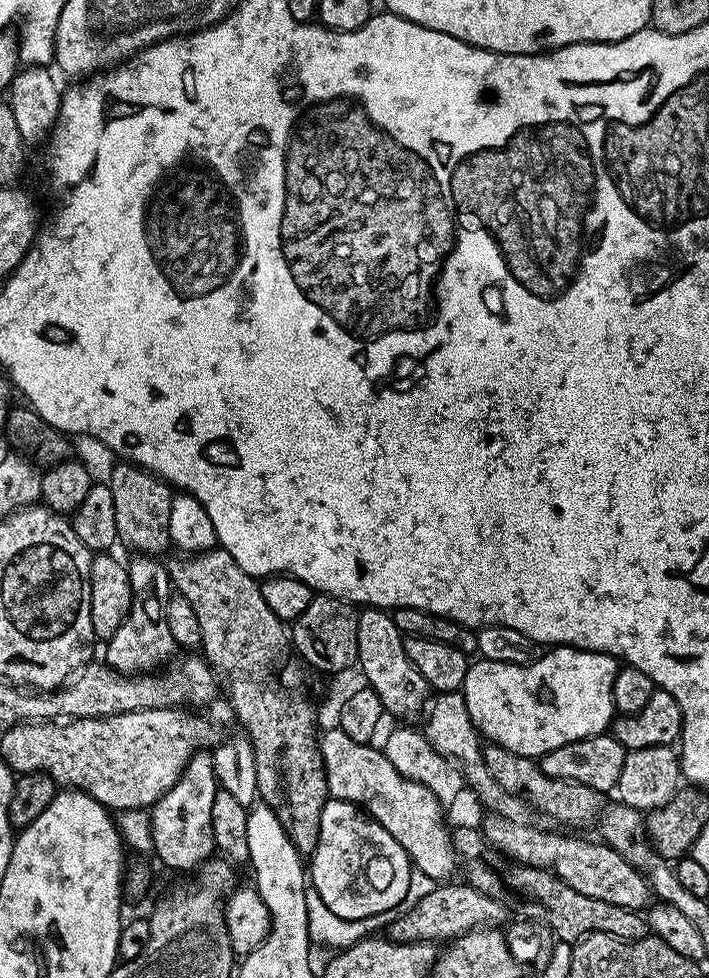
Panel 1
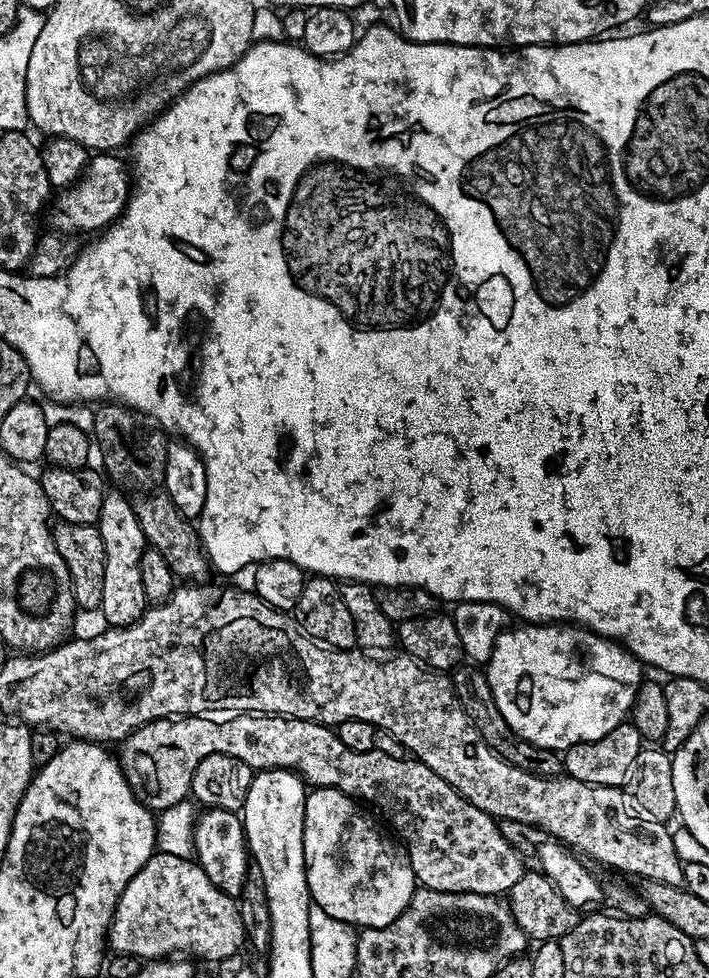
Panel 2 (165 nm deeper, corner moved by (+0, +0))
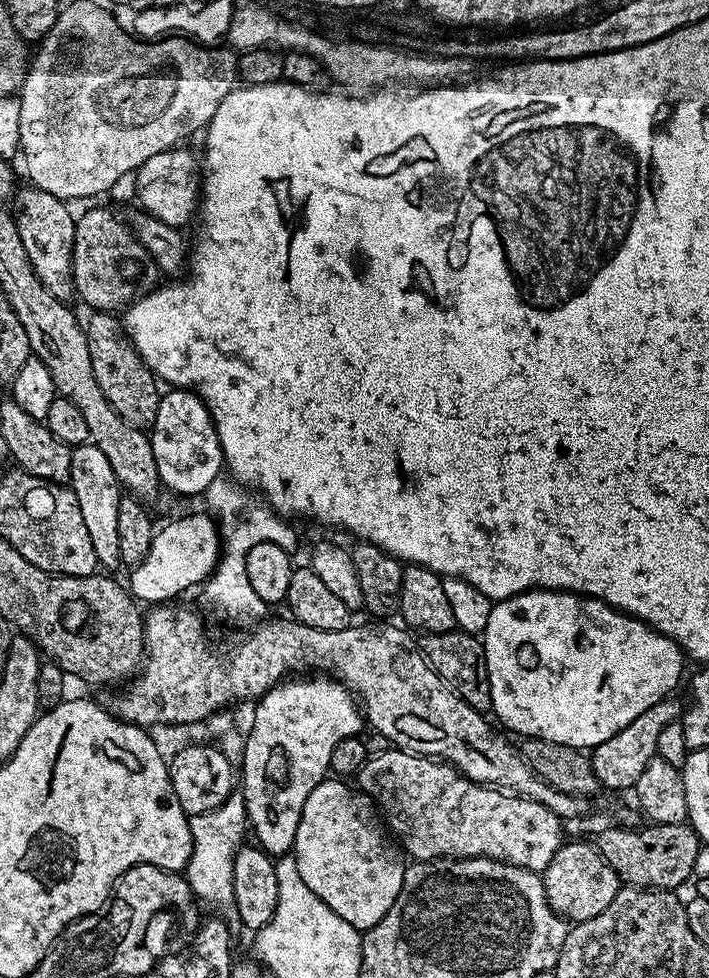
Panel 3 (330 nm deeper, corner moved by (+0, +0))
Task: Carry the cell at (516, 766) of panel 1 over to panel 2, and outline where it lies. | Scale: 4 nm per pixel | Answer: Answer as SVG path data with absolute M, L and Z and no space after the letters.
M461 666L455 669L451 673L450 683L462 710L466 710L470 722L476 727L478 734L482 734L486 746L490 746L490 750L494 750L494 754L498 754L506 762L510 762L530 774L538 774L539 776L561 775L561 753L552 752L549 748L534 746L530 742L526 742L526 738L514 734L514 730L510 730L510 722L506 722L506 718L502 718L502 710L498 710L498 702L494 702L494 690L490 690L487 671L480 666L468 667L472 668Z

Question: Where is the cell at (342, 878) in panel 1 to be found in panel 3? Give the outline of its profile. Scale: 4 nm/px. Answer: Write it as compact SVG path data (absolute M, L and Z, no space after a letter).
M325 778L310 790L310 798L306 798L306 806L302 806L298 822L294 871L298 879L306 882L306 886L310 886L310 890L314 890L314 894L318 894L318 898L338 914L338 918L350 922L350 926L367 930L382 922L382 918L386 918L386 910L394 906L394 898L398 898L402 890L406 860L394 843L377 805L359 787L352 785L351 788L348 784L351 783L340 778Z

